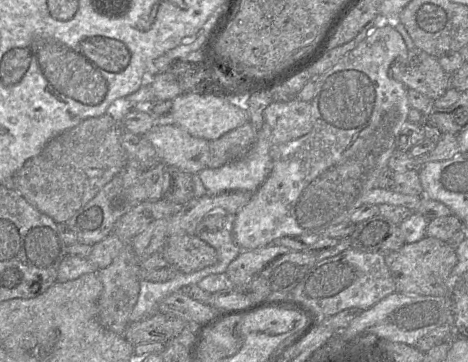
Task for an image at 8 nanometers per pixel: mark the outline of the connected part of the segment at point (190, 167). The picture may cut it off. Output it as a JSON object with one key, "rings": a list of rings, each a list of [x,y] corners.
{"rings":[[[175,124],[155,125],[143,134],[167,167],[195,174],[207,168],[209,141],[194,137]]]}

